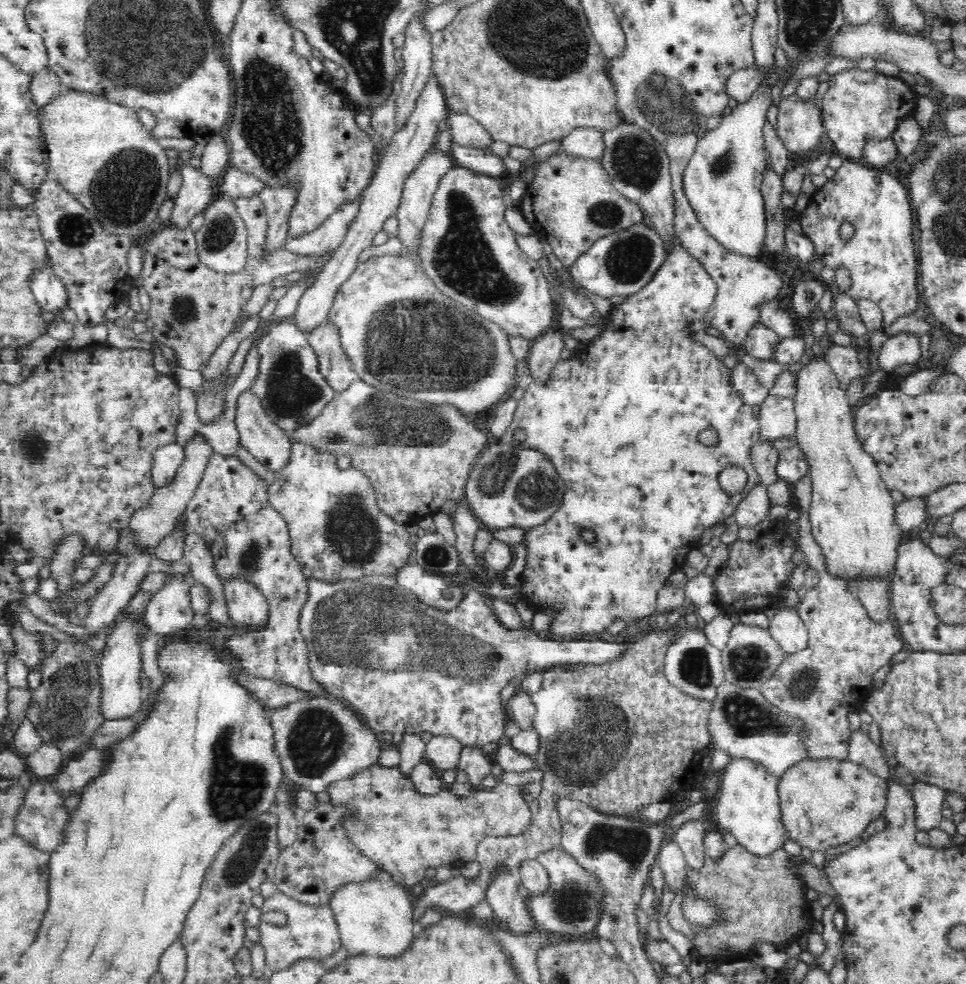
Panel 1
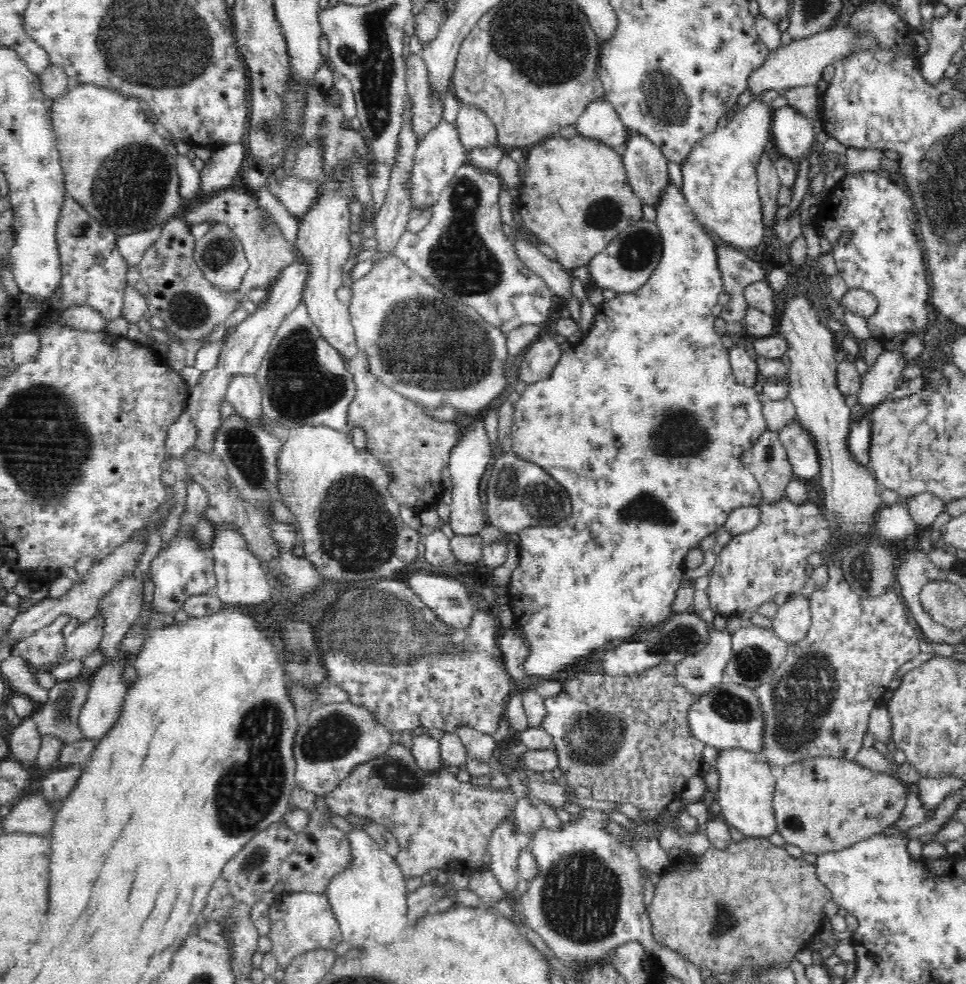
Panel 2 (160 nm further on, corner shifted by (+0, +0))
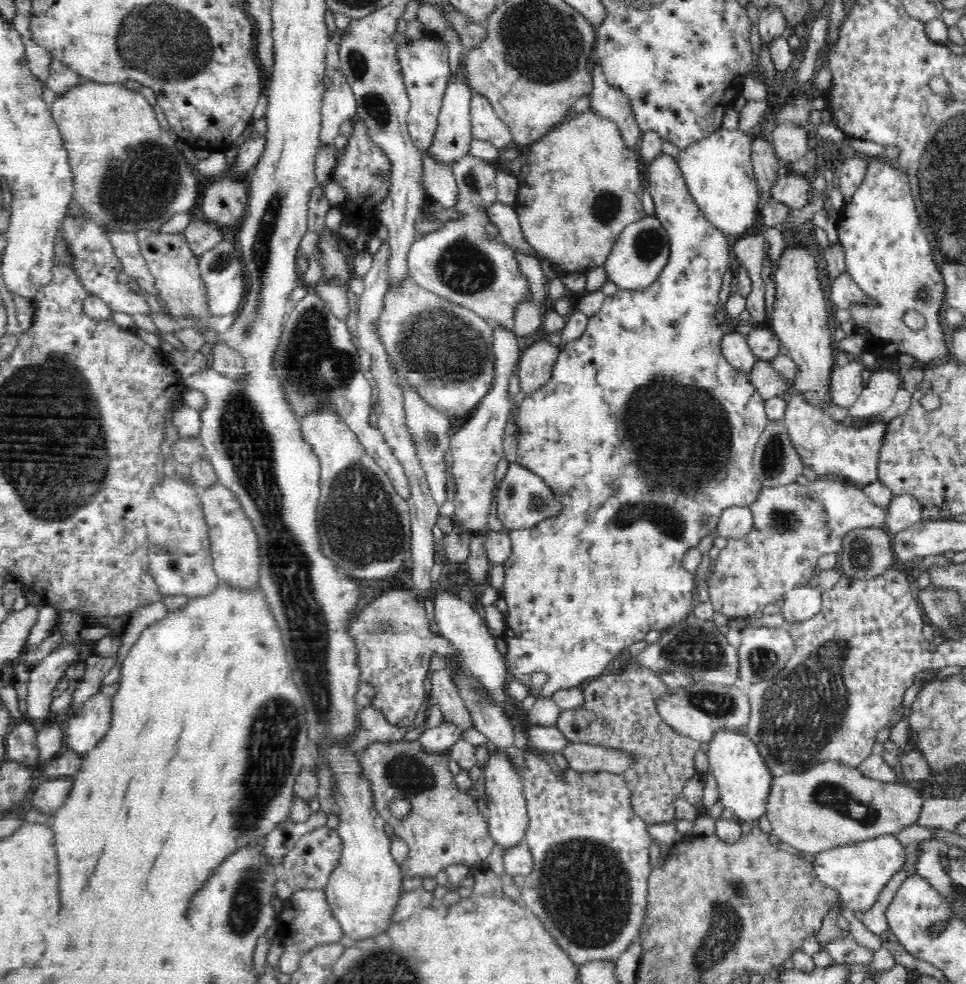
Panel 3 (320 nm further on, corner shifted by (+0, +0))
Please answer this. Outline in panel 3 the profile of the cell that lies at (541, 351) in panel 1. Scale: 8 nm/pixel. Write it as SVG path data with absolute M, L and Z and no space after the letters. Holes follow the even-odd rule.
M545 340L534 342L522 349L516 375L524 393L536 390L548 382L560 351L561 347L552 346Z

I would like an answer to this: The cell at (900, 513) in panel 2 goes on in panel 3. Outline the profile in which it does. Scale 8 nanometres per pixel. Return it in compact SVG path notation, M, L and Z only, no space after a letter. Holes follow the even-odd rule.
M820 477L814 481L808 481L805 484L792 483L788 485L772 487L763 487L760 492L760 496L754 501L754 504L749 506L753 514L753 527L752 530L739 539L727 539L727 544L724 548L720 549L720 552L716 558L716 564L714 564L714 575L709 580L709 593L710 602L713 605L714 612L720 612L724 616L730 618L746 618L754 616L757 611L763 611L763 609L772 604L776 604L777 601L782 599L782 596L790 593L792 590L806 586L814 576L817 575L816 562L821 556L828 554L835 554L840 552L843 548L844 536L852 530L858 529L885 529L886 522L888 522L888 507L882 508L874 504L866 494L862 492L861 486L856 486L849 483L847 479L841 477Z

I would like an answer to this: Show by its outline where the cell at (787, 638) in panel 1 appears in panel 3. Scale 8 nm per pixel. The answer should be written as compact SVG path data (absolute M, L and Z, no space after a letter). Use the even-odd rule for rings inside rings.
M808 586L792 590L790 593L782 596L782 618L786 628L790 624L800 624L810 620L818 614L822 606L822 596L820 590Z

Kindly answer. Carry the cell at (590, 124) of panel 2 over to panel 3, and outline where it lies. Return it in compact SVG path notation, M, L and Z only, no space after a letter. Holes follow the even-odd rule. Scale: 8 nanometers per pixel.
M597 63L593 66L593 92L590 94L590 111L598 117L616 125L624 145L637 150L642 132L632 118L626 95L606 83Z

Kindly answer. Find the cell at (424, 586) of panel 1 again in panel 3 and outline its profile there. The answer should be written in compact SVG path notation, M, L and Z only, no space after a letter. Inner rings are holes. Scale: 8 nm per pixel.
M443 579L441 588L432 590L434 594L431 594L430 600L432 600L432 610L434 610L434 622L436 626L440 628L442 637L446 638L458 649L458 652L462 653L462 657L466 658L466 666L470 667L470 671L474 674L474 677L478 677L490 693L494 694L497 705L501 705L502 702L507 701L506 689L507 681L506 676L506 660L497 648L497 639L494 638L491 631L488 629L484 617L480 616L474 608L473 604L464 602L462 598L455 594L453 590L447 588L448 580Z

